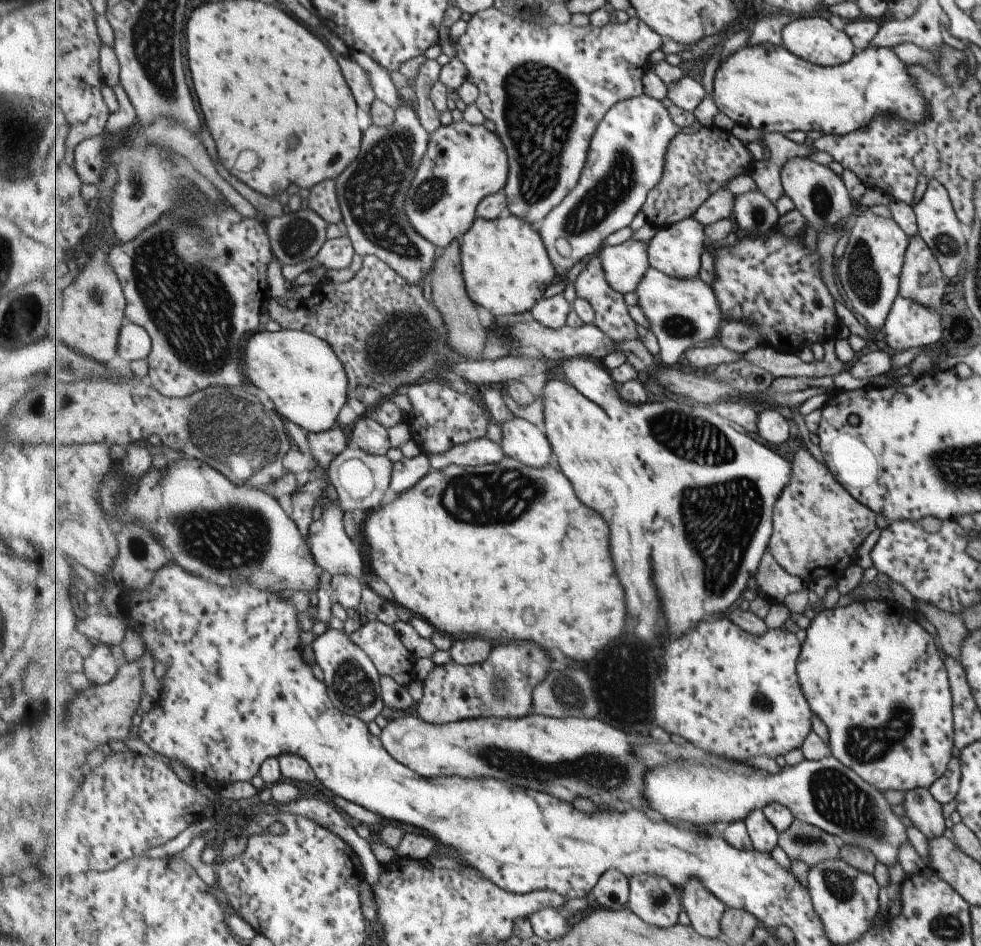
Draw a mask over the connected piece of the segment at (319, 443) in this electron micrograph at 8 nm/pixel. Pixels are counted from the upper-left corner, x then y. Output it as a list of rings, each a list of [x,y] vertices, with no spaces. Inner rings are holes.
[[[339,424],[323,432],[310,432],[308,441],[311,454],[316,458],[320,467],[327,472],[333,459],[337,458],[351,444],[347,443],[343,426]]]

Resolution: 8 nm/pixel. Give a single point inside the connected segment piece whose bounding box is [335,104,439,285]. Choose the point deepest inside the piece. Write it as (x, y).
(372, 191)

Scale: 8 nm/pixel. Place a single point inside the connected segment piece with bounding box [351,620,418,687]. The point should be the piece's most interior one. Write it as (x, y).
(383, 643)

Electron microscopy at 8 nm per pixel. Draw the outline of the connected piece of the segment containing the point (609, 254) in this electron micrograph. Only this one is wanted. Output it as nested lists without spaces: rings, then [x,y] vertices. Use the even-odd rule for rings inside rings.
[[[634,238],[619,246],[604,246],[599,258],[610,285],[620,293],[636,292],[646,270],[651,267],[648,243]]]

